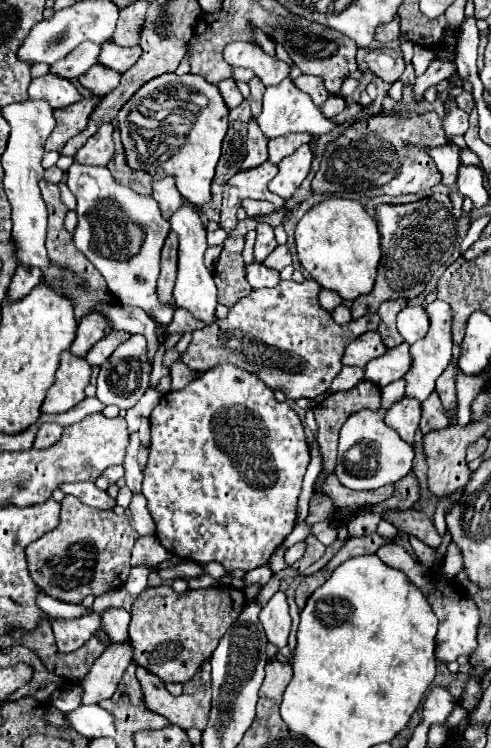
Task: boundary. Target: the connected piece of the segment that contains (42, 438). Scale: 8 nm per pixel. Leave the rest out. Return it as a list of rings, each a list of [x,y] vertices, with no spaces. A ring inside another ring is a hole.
[[[44,424],[40,426],[38,434],[36,434],[36,440],[34,440],[34,448],[50,448],[56,440],[60,440],[62,436],[62,426],[58,424]]]

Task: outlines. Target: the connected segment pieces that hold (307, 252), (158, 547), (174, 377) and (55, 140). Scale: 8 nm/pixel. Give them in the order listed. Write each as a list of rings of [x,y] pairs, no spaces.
[[[330,198],[312,206],[298,222],[294,238],[300,264],[322,288],[338,292],[344,300],[372,290],[380,262],[380,234],[376,220],[358,200]]]
[[[156,536],[138,538],[132,548],[132,566],[146,564],[146,566],[158,566],[160,562],[170,560],[172,554],[158,542]]]
[[[180,359],[170,368],[171,391],[181,390],[195,378],[196,372],[190,370]]]
[[[92,96],[92,98],[82,98],[80,102],[74,102],[72,106],[66,108],[58,108],[54,110],[54,118],[56,118],[56,128],[52,130],[52,134],[46,140],[46,150],[62,150],[62,146],[76,136],[78,132],[82,132],[90,120],[92,110],[98,106],[98,102],[104,96]]]

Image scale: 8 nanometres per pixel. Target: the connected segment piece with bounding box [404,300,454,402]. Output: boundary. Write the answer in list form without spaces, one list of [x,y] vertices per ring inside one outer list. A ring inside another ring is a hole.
[[[434,300],[432,304],[426,306],[426,312],[428,312],[428,318],[430,318],[430,330],[422,340],[418,340],[416,344],[410,346],[412,366],[410,366],[408,374],[404,374],[406,396],[416,398],[420,402],[424,402],[430,396],[430,392],[436,386],[436,380],[448,368],[450,358],[452,358],[452,346],[454,346],[452,344],[452,308],[448,306],[448,302]]]

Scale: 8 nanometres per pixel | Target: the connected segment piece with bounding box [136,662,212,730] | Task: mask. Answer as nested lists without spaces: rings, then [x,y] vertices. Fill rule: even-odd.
[[[204,662],[204,668],[200,668],[200,674],[196,674],[196,678],[192,678],[190,682],[184,684],[182,696],[172,696],[166,690],[166,684],[160,678],[156,678],[156,674],[148,672],[142,666],[136,666],[136,676],[144,690],[144,702],[152,712],[168,718],[172,724],[176,724],[184,730],[190,730],[190,728],[204,730],[208,726],[208,714],[212,708],[212,686],[210,686],[212,682],[210,682],[210,664],[208,662]]]

